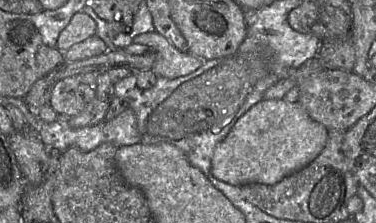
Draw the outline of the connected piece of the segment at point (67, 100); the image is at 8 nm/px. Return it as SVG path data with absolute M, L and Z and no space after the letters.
M79 75L62 79L53 87L50 104L59 116L72 117L81 113L85 107L79 91Z

